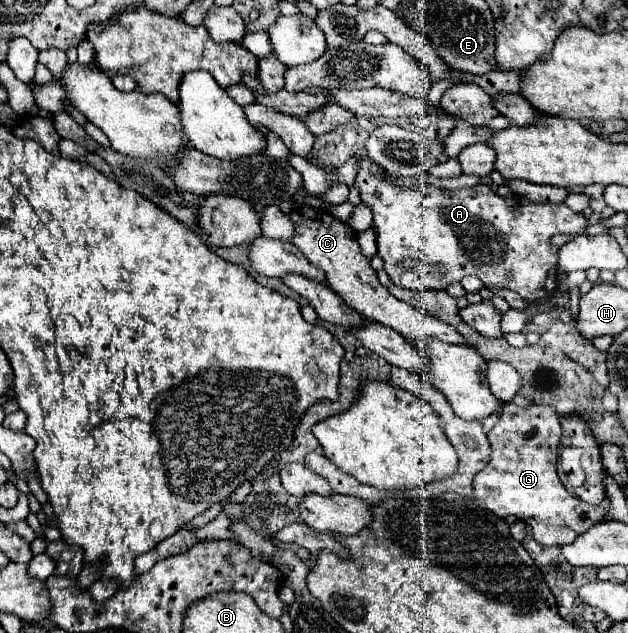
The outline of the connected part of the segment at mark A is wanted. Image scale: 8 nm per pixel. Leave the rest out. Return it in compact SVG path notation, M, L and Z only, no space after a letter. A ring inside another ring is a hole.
M362 158L360 162L356 184L360 188L362 202L372 206L374 212L372 224L378 230L378 254L384 260L384 270L396 286L408 290L432 290L432 288L444 290L450 282L474 274L484 284L494 284L518 292L530 304L546 300L556 292L558 248L550 246L552 236L564 232L582 232L586 228L586 218L572 212L566 204L540 204L520 198L510 202L500 198L484 184L460 190L440 190L432 186L420 186L418 178L384 176L380 166L370 162L368 158ZM406 256L414 258L420 264L412 270L398 268L396 264ZM436 268L442 268L444 274L438 276Z

